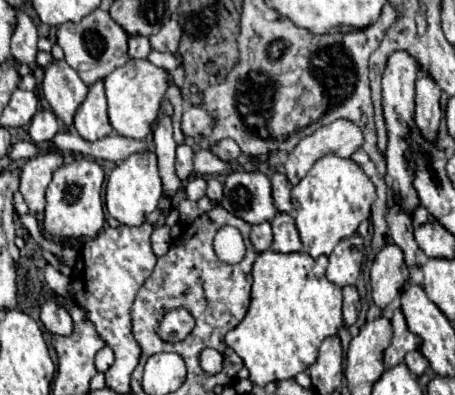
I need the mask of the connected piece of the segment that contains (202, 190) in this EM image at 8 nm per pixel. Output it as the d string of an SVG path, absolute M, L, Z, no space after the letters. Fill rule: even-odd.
M200 176L188 180L188 182L186 182L186 196L188 196L190 200L200 200L200 198L204 198L204 196L206 196L206 180L200 178Z

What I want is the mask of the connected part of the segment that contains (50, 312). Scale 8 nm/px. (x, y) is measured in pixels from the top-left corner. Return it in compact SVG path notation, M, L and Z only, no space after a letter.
M48 298L44 304L42 304L42 310L40 310L40 320L42 324L46 326L48 332L52 334L70 334L72 332L72 318L68 314L68 310L60 304L56 304L52 298Z

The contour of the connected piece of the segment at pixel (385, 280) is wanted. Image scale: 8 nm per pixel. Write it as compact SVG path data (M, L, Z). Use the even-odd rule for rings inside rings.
M388 240L376 254L370 270L374 302L380 308L386 308L392 300L398 298L406 278L408 278L408 266L404 264L404 252L400 252L400 248L396 248L396 244Z

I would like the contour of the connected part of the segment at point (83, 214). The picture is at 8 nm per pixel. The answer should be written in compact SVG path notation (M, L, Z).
M86 158L60 166L54 172L54 178L46 190L46 210L42 224L44 232L54 240L94 238L105 224L102 182L104 182L104 170L96 162L90 162Z

